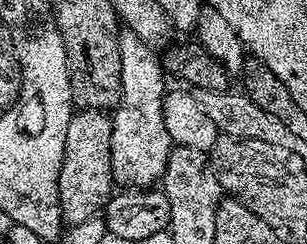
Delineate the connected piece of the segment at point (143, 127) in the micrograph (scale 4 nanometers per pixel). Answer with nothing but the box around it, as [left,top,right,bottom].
[111,30,171,189]

